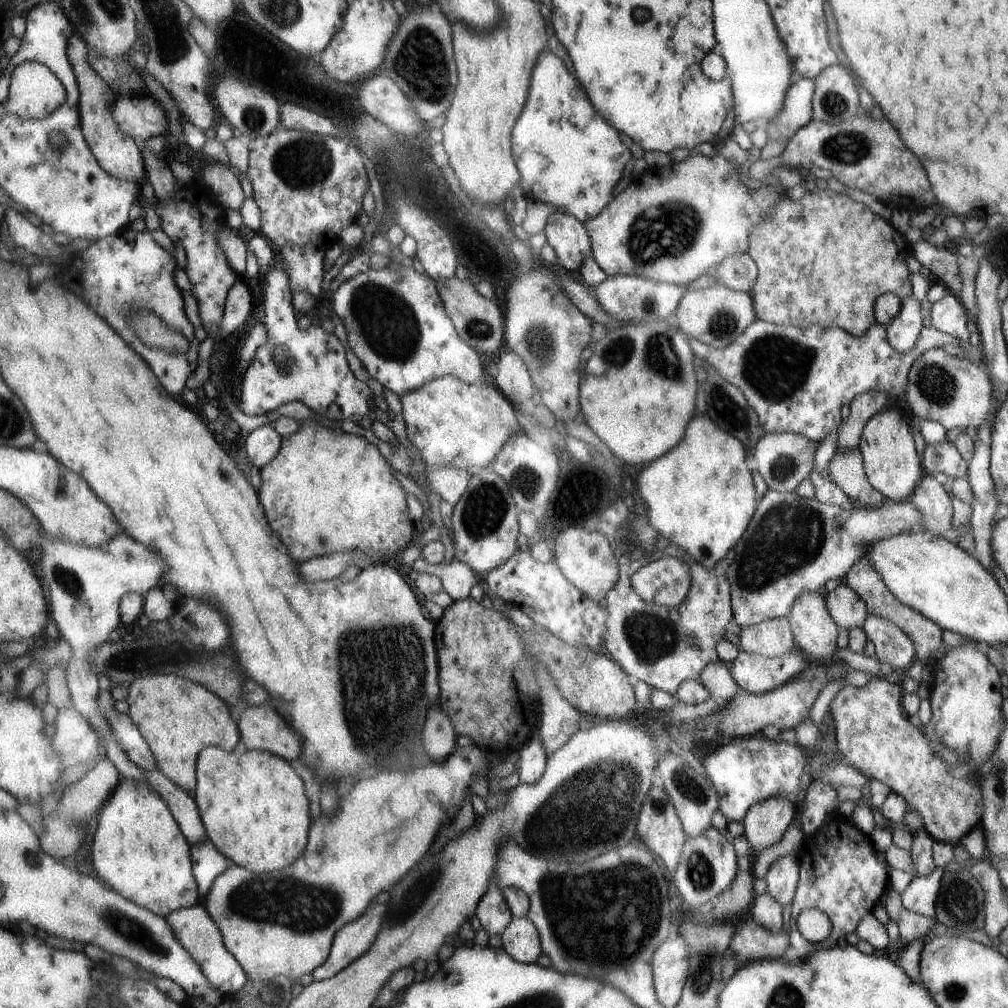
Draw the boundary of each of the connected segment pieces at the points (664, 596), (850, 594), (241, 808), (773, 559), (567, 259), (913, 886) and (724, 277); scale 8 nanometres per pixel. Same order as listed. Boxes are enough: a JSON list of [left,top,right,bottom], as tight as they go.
[[633,555,693,607],[825,583,869,629],[195,747,312,873],[727,489,927,628],[545,210,594,274],[901,867,943,918],[712,254,758,294]]

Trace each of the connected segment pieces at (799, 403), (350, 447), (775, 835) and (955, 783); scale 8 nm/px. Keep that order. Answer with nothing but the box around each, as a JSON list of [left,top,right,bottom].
[[691,318,956,444],[260,419,416,565],[742,793,795,854],[829,676,983,844]]

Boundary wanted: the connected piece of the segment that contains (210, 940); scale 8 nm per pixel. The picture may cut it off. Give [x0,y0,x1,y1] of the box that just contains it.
[167,904,251,996]

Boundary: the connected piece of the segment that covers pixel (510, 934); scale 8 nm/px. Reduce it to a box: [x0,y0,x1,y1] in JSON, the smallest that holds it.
[502,916,545,964]

